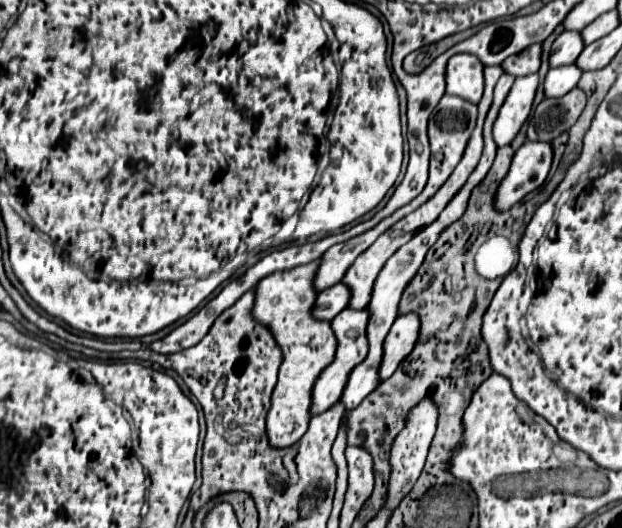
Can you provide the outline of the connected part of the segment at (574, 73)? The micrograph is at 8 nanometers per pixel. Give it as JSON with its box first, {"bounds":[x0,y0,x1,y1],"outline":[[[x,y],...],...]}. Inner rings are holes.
{"bounds":[545,65,581,99],"outline":[[[565,65],[565,67],[557,67],[557,69],[549,69],[547,77],[545,77],[545,97],[547,99],[559,99],[563,95],[567,95],[573,87],[577,87],[581,79],[581,69],[577,65]]]}

